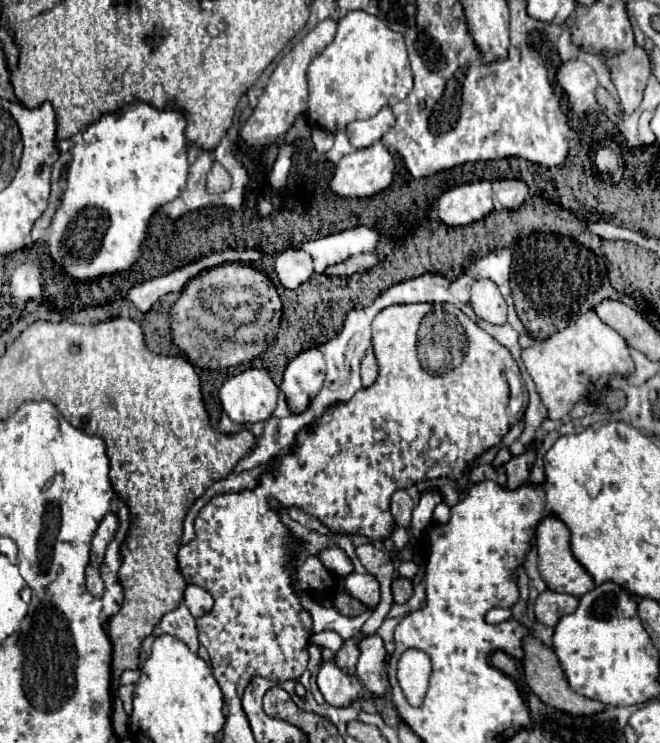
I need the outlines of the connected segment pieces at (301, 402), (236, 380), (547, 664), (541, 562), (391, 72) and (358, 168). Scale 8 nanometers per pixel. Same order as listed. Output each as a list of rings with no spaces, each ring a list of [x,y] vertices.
[[[318,347],[302,351],[288,363],[284,379],[280,383],[280,391],[284,393],[292,413],[302,413],[310,405],[310,401],[322,389],[324,377],[326,363]]]
[[[246,369],[228,377],[218,391],[224,413],[242,425],[266,421],[276,409],[278,395],[276,383],[264,369]]]
[[[524,635],[522,639],[522,649],[524,649],[524,657],[522,657],[522,669],[524,669],[524,679],[526,679],[526,685],[530,687],[532,693],[536,693],[546,705],[552,705],[560,711],[566,711],[566,713],[572,713],[572,715],[594,715],[598,711],[604,709],[604,705],[600,701],[594,701],[594,699],[586,699],[582,695],[578,695],[566,681],[562,669],[560,669],[560,663],[554,655],[554,651],[550,647],[546,647],[542,641],[538,641],[536,637],[532,635]]]
[[[554,515],[544,517],[536,527],[536,549],[538,549],[538,571],[542,575],[542,581],[548,585],[548,589],[558,593],[570,593],[574,597],[582,597],[590,589],[594,589],[592,577],[586,573],[586,569],[574,559],[570,551],[570,531]]]
[[[350,11],[346,17],[338,21],[334,41],[310,63],[308,87],[310,87],[310,101],[308,101],[310,127],[322,127],[330,133],[336,133],[344,131],[346,123],[374,117],[382,107],[402,101],[412,89],[412,71],[402,35],[388,29],[386,23],[374,15],[368,15],[364,11]]]
[[[378,141],[340,159],[330,191],[338,197],[372,197],[392,183],[394,167],[394,157]]]

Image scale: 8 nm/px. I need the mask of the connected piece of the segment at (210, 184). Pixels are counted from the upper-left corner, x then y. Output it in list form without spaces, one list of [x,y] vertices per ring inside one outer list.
[[[216,161],[207,175],[206,187],[209,193],[222,193],[231,186],[231,177],[226,169]]]

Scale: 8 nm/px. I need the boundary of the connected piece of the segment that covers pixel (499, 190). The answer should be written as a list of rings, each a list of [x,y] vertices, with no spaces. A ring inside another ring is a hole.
[[[520,179],[494,181],[492,187],[494,187],[494,209],[496,211],[514,211],[524,203],[528,195],[528,185]]]

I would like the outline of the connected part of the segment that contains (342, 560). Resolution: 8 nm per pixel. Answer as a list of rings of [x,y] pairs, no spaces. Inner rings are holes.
[[[341,550],[341,553],[322,553],[320,555],[320,559],[322,559],[322,563],[324,563],[324,567],[328,571],[332,571],[332,573],[336,573],[340,577],[346,577],[346,575],[352,573],[352,563],[350,563],[346,553],[344,557],[344,551]]]

